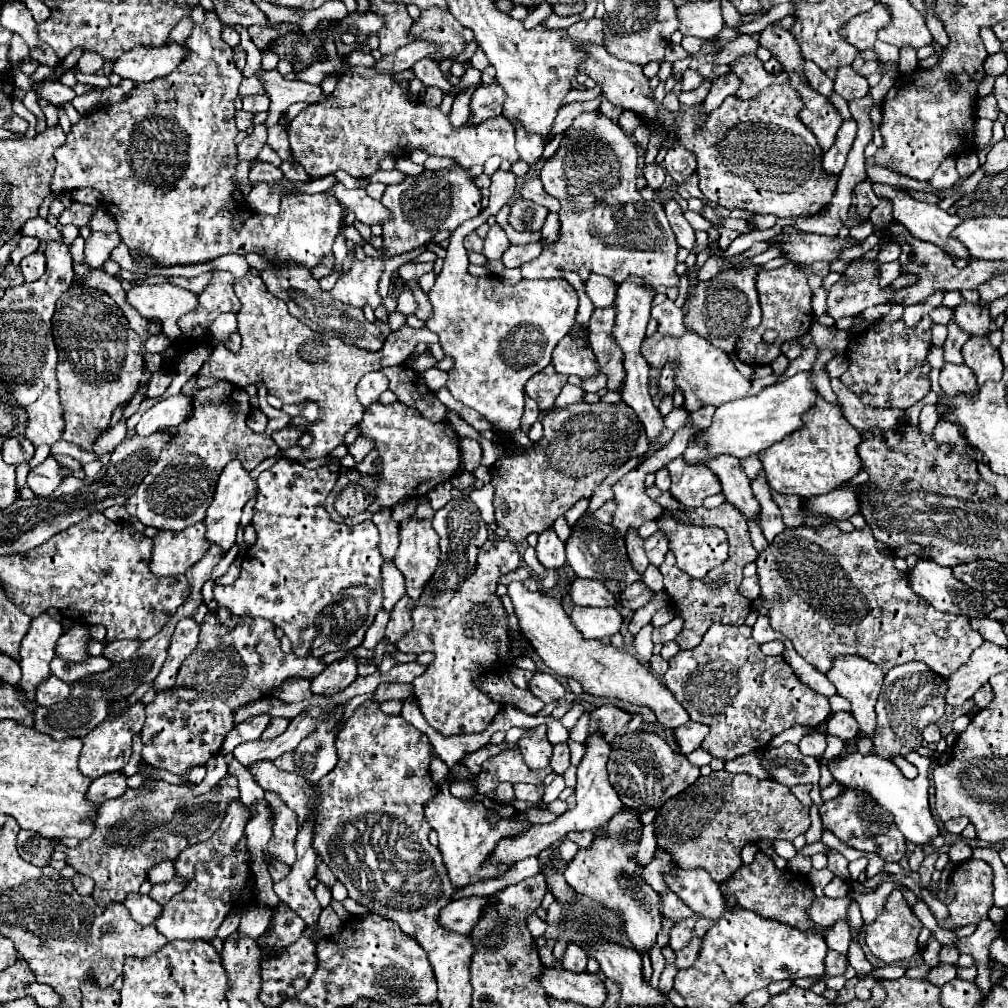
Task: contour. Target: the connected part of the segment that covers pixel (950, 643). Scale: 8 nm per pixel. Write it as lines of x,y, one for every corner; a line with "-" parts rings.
833,524
787,529
785,535
777,537
755,561
761,591
769,599
771,627
789,637
795,651
821,673
829,671
837,655
861,655
881,667
883,673
895,665
921,661
933,673
947,679
959,665
967,663
969,655
979,645
983,645
983,637
969,627
967,617
941,613
913,593
907,573
897,571
893,561
895,555
885,545
877,545
867,525
849,533
843,533

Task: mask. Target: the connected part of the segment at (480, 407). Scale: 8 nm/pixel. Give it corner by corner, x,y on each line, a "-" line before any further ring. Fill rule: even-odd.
497,169
495,175
491,177
491,195
489,195
489,205
479,213
475,219
465,221
457,231
451,235
451,243
447,249
447,257
443,263
441,273
435,279
435,285
427,293
431,305
433,305
433,317
425,321
425,329
435,333
439,337
439,345
445,353
445,357
453,359
453,369
449,371
449,379
445,387
451,391
451,395
461,401
463,405
479,411
483,417
487,417
493,423
495,431
511,433
519,429
519,419
523,415
523,399
525,399
525,383
529,377
539,373
551,363
551,353
555,345
561,341
563,335
573,327
575,323
575,313
577,313
577,293
575,289
565,281
565,279
545,279
526,280
522,279
518,284
511,285
501,281
498,277
492,276
484,278
471,277
467,273
469,261
467,261
467,251
461,245
465,235
475,231
481,223
487,223
491,215
495,215
505,203
513,199
515,187
517,187
517,177
511,171
501,171

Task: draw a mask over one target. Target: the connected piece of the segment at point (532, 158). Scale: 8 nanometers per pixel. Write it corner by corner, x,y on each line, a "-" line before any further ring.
511,121
515,125
515,137
517,137
517,153
523,161
527,161
531,167
541,159
543,155
543,137
537,137
535,133
525,133
517,121

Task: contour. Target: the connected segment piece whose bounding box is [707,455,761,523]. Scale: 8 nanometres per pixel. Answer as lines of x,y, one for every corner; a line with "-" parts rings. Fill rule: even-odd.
723,455
709,461
707,467
719,477
723,487
721,493
725,495
725,501
731,503
735,509
739,509
747,517
747,521
757,523
761,509
751,491
751,479
743,473
741,463
735,457

